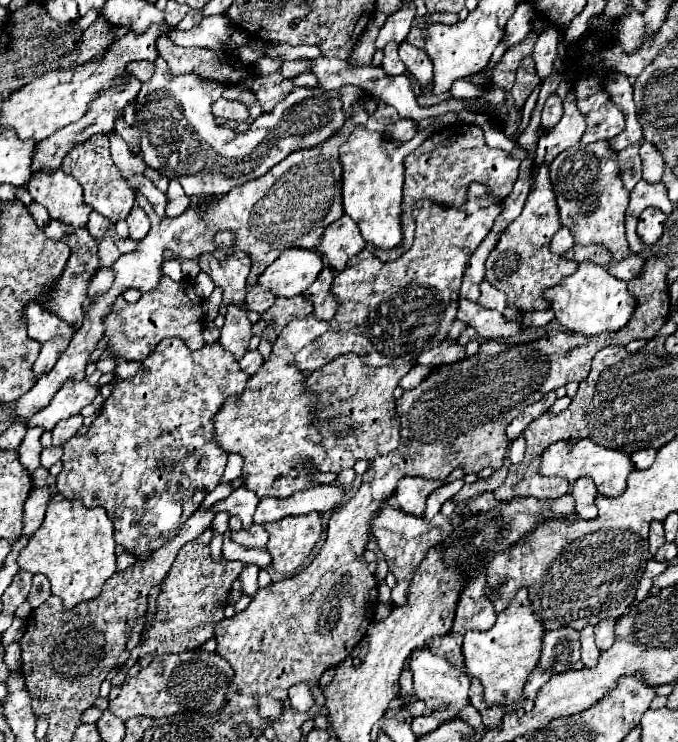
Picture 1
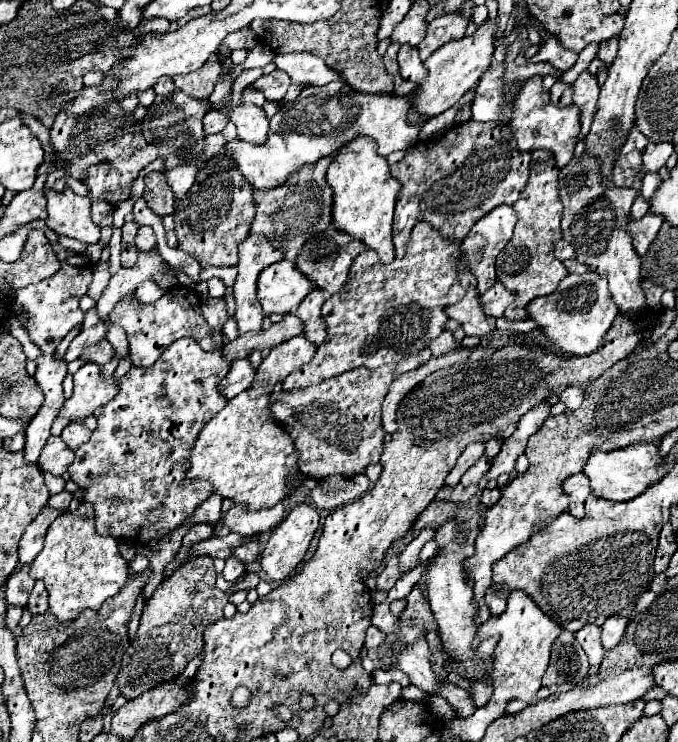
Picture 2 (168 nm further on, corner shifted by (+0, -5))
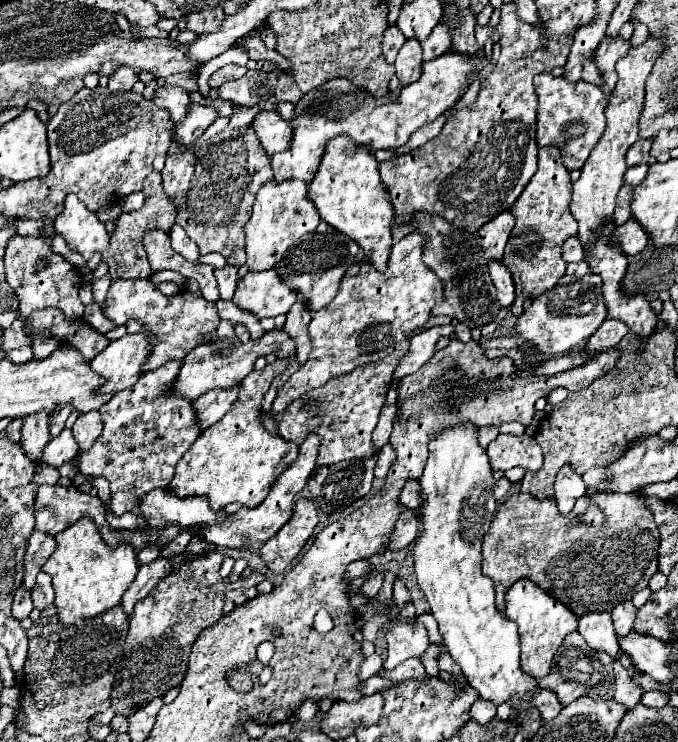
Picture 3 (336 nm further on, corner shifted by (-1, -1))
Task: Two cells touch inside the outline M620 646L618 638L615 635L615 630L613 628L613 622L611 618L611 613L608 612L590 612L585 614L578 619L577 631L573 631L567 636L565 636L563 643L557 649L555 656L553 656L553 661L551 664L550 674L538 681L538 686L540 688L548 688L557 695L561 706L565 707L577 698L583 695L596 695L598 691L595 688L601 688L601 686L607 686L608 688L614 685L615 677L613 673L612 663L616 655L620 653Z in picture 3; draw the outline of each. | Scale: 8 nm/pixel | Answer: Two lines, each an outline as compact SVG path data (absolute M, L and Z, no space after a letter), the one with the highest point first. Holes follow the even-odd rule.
M590 612L578 619L577 632L585 642L597 652L616 658L620 653L618 638L615 635L611 613Z
M573 631L565 636L563 643L557 649L555 656L553 656L550 674L546 676L545 679L538 681L538 686L553 691L554 694L557 695L561 706L568 706L568 704L571 704L571 702L574 702L574 700L577 700L577 698L583 695L596 695L598 694L598 691L601 691L595 690L595 688L601 688L601 686L607 686L607 684L609 684L609 688L614 685L615 677L612 668L613 659L614 658L608 654L600 653L597 652L597 650L594 650L594 648L590 648L590 645L585 642L585 639L583 639L581 634L577 631Z

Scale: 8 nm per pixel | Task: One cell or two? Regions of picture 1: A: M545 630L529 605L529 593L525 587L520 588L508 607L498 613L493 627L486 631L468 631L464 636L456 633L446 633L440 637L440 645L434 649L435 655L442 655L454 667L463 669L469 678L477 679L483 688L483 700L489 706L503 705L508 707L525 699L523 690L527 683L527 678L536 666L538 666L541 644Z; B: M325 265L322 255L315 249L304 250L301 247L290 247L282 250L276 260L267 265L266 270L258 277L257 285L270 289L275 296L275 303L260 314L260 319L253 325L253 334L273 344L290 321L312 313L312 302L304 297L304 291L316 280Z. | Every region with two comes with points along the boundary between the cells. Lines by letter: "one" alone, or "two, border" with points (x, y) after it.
A: two, border (463, 636), (460, 649), (463, 668)
B: two, border (303, 294), (295, 294), (289, 297), (275, 296)

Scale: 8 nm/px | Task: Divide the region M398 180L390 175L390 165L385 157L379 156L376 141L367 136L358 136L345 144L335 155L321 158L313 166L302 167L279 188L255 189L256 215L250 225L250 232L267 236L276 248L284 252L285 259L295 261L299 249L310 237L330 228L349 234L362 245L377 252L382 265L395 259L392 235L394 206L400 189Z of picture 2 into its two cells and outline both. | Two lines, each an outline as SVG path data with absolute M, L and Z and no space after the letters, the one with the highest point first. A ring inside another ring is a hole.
M358 136L345 144L333 155L326 171L326 181L332 191L331 228L349 234L362 245L377 252L382 265L395 259L392 235L394 206L399 192L398 180L390 175L390 165L379 156L376 141L367 136Z
M333 155L321 158L313 166L302 167L279 188L255 189L256 215L250 232L267 236L276 248L284 252L285 259L295 261L299 249L310 237L332 225L332 191L326 181L326 171Z

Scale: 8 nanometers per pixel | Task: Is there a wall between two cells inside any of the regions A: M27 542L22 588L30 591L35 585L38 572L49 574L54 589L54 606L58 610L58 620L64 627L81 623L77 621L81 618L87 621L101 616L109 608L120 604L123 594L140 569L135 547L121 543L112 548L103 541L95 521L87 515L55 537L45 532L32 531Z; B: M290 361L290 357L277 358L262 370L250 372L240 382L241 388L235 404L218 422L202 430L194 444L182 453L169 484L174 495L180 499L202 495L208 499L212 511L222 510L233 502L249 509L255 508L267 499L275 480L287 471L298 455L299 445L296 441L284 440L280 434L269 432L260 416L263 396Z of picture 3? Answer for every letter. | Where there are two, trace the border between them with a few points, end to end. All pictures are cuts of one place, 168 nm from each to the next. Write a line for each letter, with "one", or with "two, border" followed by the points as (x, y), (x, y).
A: two, border (55, 537), (54, 550), (40, 567), (41, 570)
B: one

